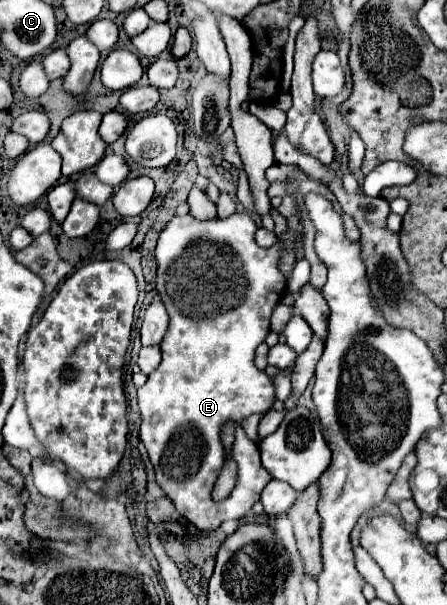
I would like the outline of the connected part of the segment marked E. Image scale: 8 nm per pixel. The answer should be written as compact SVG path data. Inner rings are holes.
M232 213L222 221L196 221L190 215L184 215L172 217L172 221L160 233L156 245L156 287L168 311L170 325L164 341L160 343L162 363L138 389L138 407L142 413L140 439L154 465L156 481L162 491L174 501L178 513L182 513L182 517L202 531L218 529L230 519L244 519L260 499L262 489L272 479L260 463L258 445L246 437L240 423L254 413L266 413L274 401L270 377L254 367L254 351L270 331L270 315L286 291L286 281L278 271L278 243L270 249L262 249L256 245L254 233L256 223L248 213ZM228 421L236 423L236 439L230 457L238 463L238 481L230 497L214 501L212 487L228 457L220 441L222 427Z

